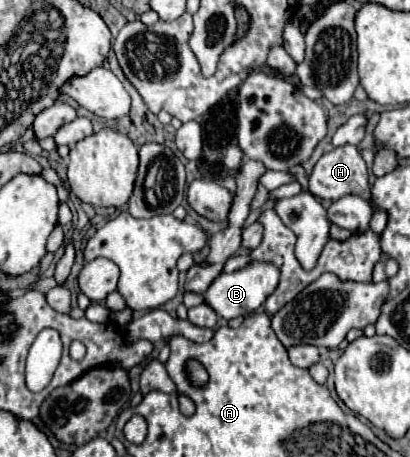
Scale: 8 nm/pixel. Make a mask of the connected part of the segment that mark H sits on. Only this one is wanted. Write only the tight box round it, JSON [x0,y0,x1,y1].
[309,145,371,201]

